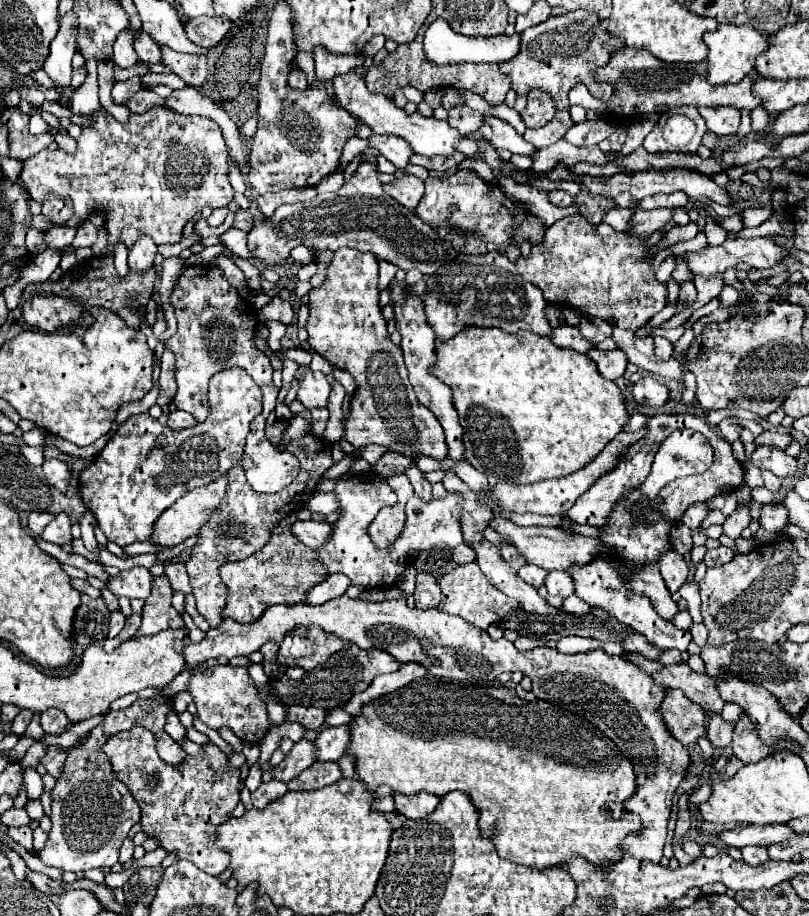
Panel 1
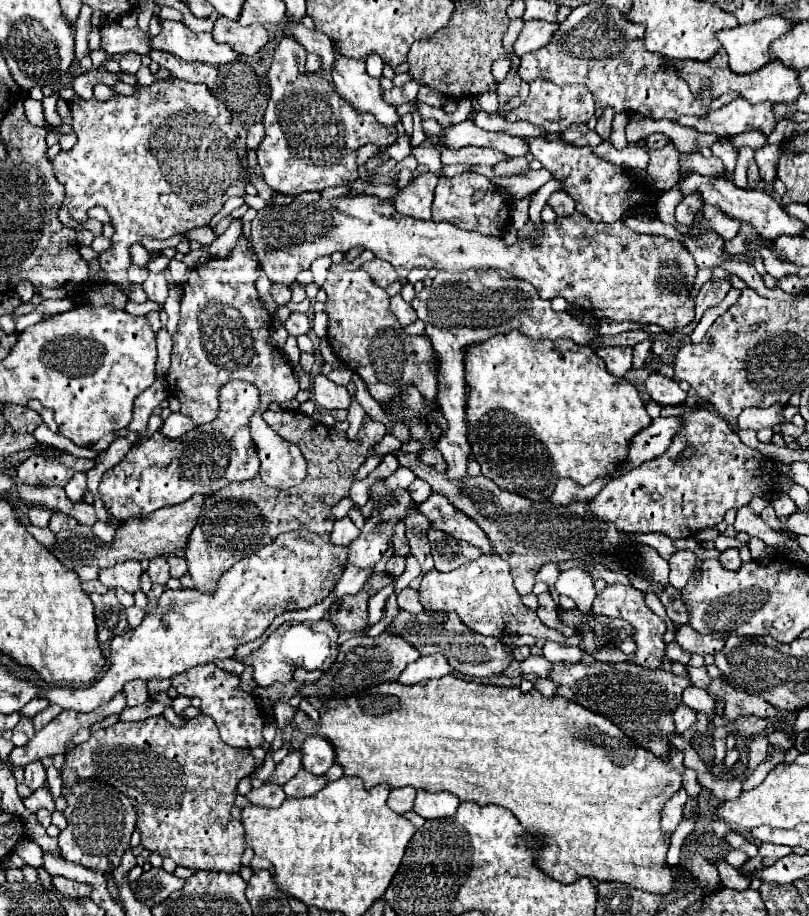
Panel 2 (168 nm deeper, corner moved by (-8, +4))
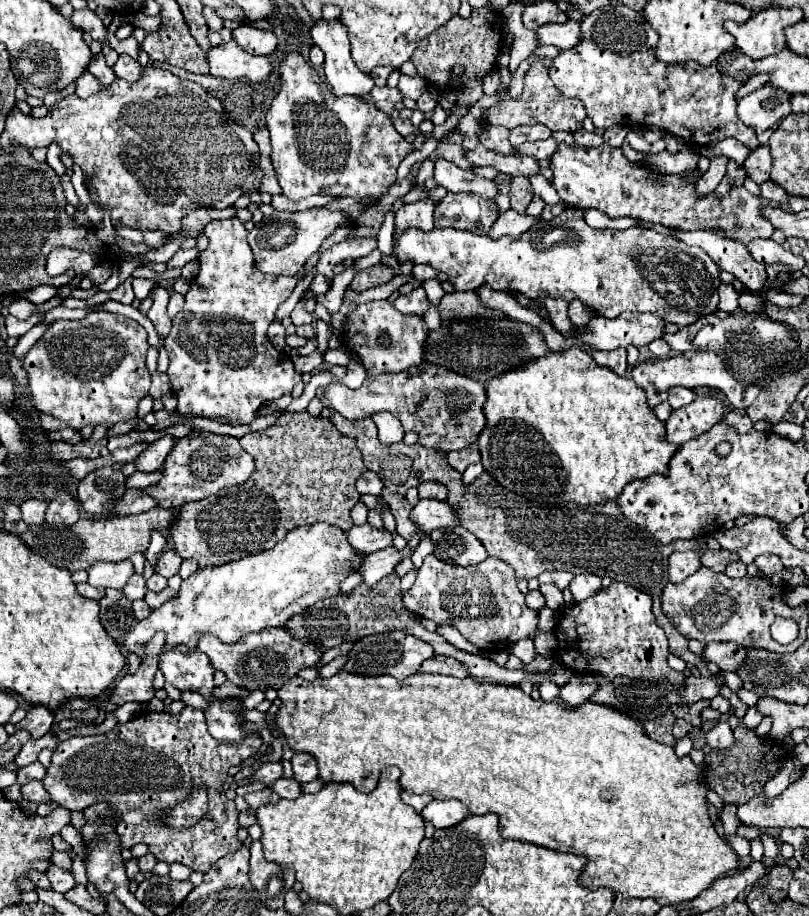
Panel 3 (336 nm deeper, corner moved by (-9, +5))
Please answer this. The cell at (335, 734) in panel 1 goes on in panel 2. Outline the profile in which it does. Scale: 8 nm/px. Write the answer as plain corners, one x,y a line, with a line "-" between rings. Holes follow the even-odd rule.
308,737
302,747
302,769
314,773
314,775
324,775
332,763
334,763
334,747
322,739
322,737

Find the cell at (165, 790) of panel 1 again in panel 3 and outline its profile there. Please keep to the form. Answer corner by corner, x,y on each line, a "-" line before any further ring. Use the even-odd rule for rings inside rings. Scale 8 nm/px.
187,706
181,714
157,714
157,712
143,712
137,718
129,720
127,724
117,724
111,732
99,736
75,736
59,744
53,754
51,766
47,768
47,776
43,778
43,786
49,796
67,810
81,812
83,808
95,802
109,802
117,812
117,834
121,836
123,848
131,848
139,842
149,846
149,852
167,864
181,862
197,872
207,872
219,858
225,854
237,852
243,842
237,838
239,822
237,822
237,808
231,800
227,800
223,784
227,780
227,770
239,766
241,762
255,756
261,748
263,740
259,736
251,736
251,740
239,740
239,744
219,744
209,730
203,716
203,710
-
195,786
205,786
209,796
209,808
199,818
197,824
177,830
163,824
163,814
167,814
175,804
187,800

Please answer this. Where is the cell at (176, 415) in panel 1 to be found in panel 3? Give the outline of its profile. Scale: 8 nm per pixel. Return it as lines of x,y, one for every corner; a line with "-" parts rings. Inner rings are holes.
163,434
159,440
151,442
149,448
137,456
137,460
135,460
137,470
141,470
141,472
155,472
163,464
165,456
171,452
175,442
177,442
177,438
171,436
171,434

